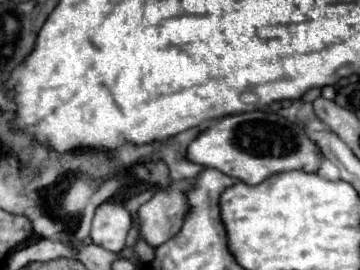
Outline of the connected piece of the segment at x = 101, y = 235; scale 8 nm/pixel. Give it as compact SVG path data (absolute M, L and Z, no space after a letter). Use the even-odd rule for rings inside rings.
M108 200L96 208L90 238L96 246L102 246L118 254L124 248L124 240L130 226L132 226L130 212L122 204Z

